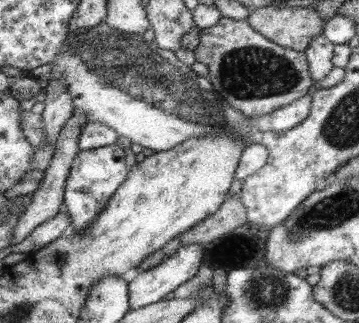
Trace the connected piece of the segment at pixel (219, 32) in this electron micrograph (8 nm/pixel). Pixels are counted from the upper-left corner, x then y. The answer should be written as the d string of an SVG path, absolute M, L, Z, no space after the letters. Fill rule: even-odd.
M222 17L215 26L200 30L200 44L195 48L195 59L209 67L208 81L221 96L237 110L248 117L263 116L277 109L295 103L309 95L309 88L315 84L308 66L307 53L284 48L256 32L246 21Z

